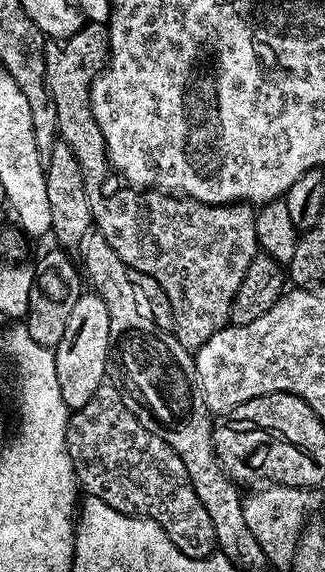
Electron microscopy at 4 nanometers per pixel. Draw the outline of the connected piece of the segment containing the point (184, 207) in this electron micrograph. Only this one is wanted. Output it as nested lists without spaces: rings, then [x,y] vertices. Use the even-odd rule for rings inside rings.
[[[157,189],[125,190],[114,191],[111,195],[109,192],[93,204],[96,229],[104,241],[116,249],[120,261],[124,261],[127,267],[146,273],[160,283],[175,314],[173,335],[186,351],[197,352],[217,331],[229,324],[232,297],[236,297],[236,289],[240,289],[240,281],[244,281],[252,257],[260,254],[254,224],[255,208],[245,203],[201,203]]]

